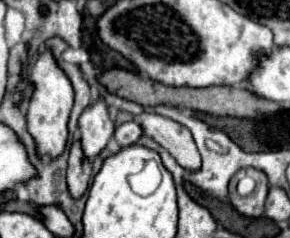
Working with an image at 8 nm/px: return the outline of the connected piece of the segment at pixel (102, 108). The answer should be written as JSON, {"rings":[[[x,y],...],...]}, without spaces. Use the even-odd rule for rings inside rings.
{"rings":[[[102,99],[96,105],[90,105],[78,119],[80,127],[80,145],[88,159],[94,159],[114,135],[116,125],[108,117],[108,107]]]}

